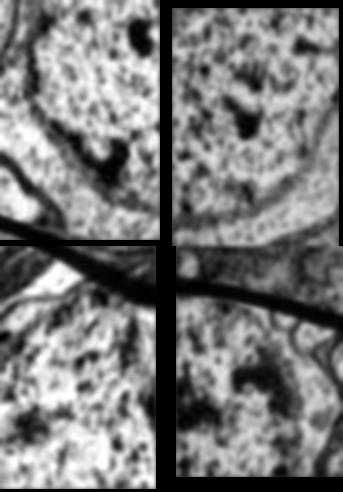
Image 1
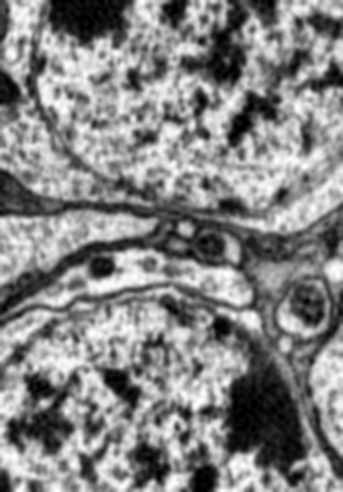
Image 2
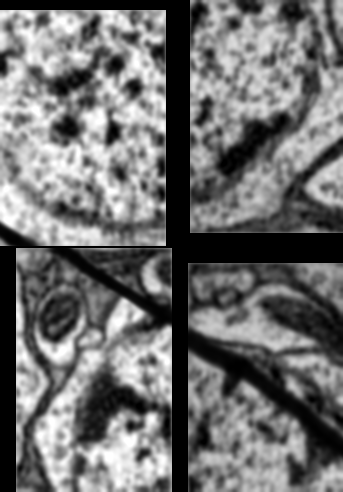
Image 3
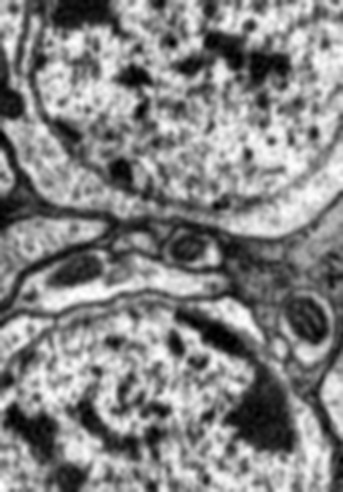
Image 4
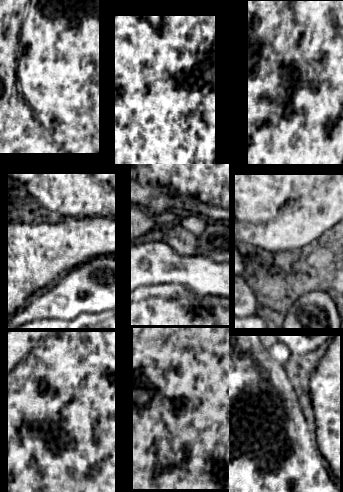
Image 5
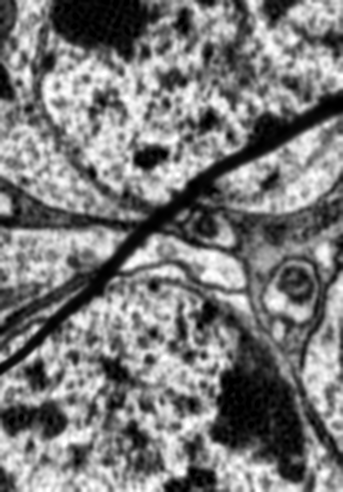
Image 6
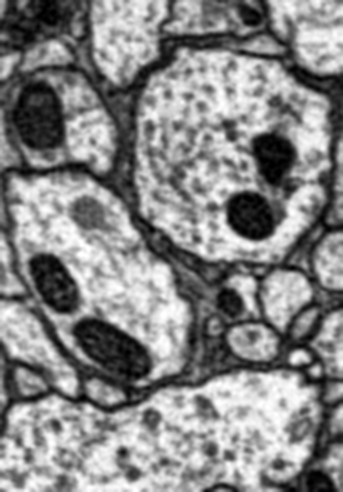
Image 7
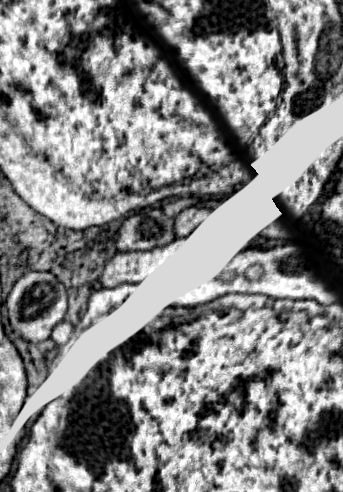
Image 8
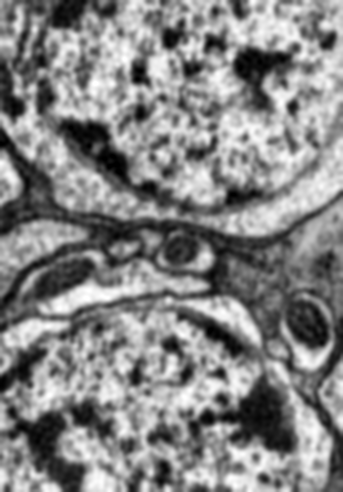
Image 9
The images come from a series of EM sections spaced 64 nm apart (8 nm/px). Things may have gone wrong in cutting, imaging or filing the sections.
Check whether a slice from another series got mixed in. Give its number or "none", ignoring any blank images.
7

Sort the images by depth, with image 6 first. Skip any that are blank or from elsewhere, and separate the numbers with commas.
6, 2, 5, 8, 4, 9, 3, 1

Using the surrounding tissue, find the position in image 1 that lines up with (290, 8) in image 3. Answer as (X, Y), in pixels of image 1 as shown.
(52, 17)

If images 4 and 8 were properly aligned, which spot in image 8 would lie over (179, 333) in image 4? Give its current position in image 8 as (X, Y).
(189, 339)

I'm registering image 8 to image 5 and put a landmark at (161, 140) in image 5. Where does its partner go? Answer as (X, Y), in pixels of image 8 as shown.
(175, 102)

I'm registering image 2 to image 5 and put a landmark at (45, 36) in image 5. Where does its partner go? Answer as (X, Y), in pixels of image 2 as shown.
(61, 48)

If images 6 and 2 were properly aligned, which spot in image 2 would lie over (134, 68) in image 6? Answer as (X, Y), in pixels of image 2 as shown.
(124, 54)

